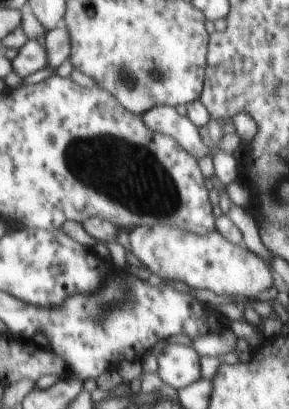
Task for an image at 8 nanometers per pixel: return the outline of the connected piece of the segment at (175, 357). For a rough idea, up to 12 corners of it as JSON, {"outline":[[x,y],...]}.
{"outline":[[167,344],[156,355],[156,375],[177,391],[200,377],[188,345]]}

